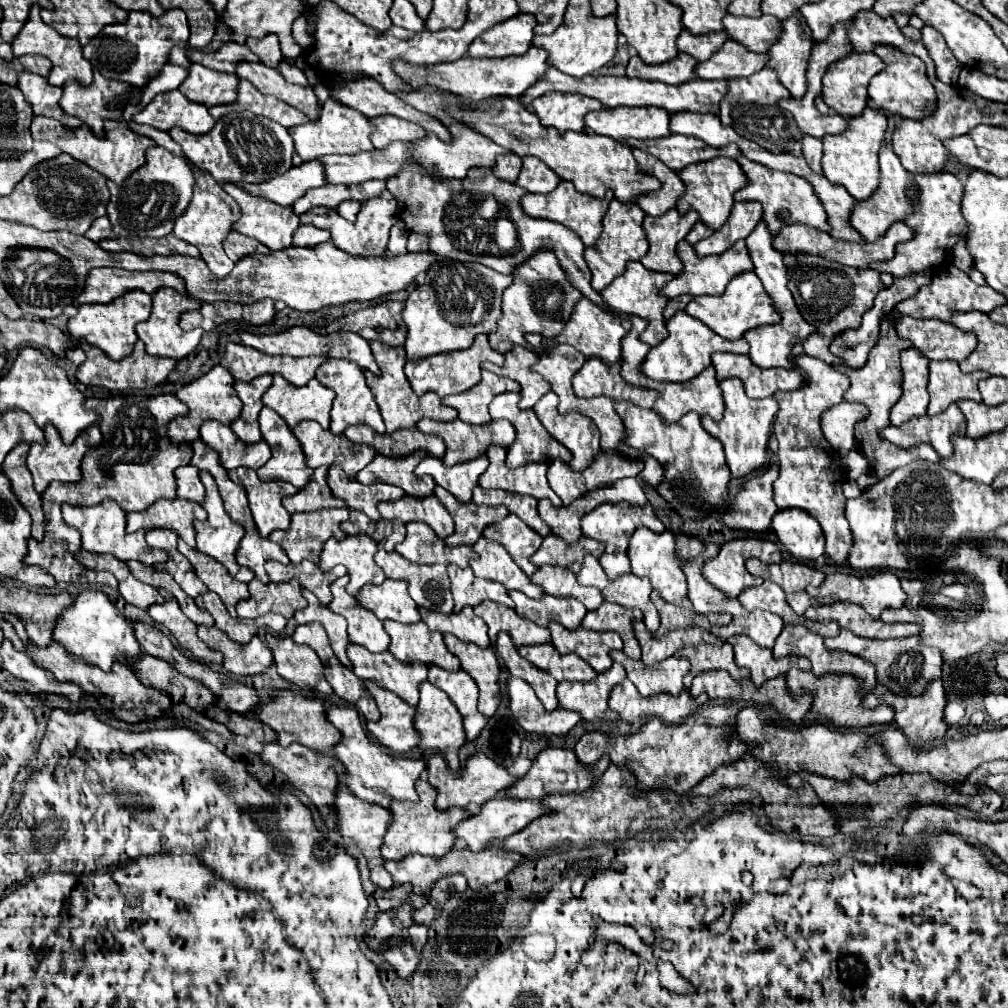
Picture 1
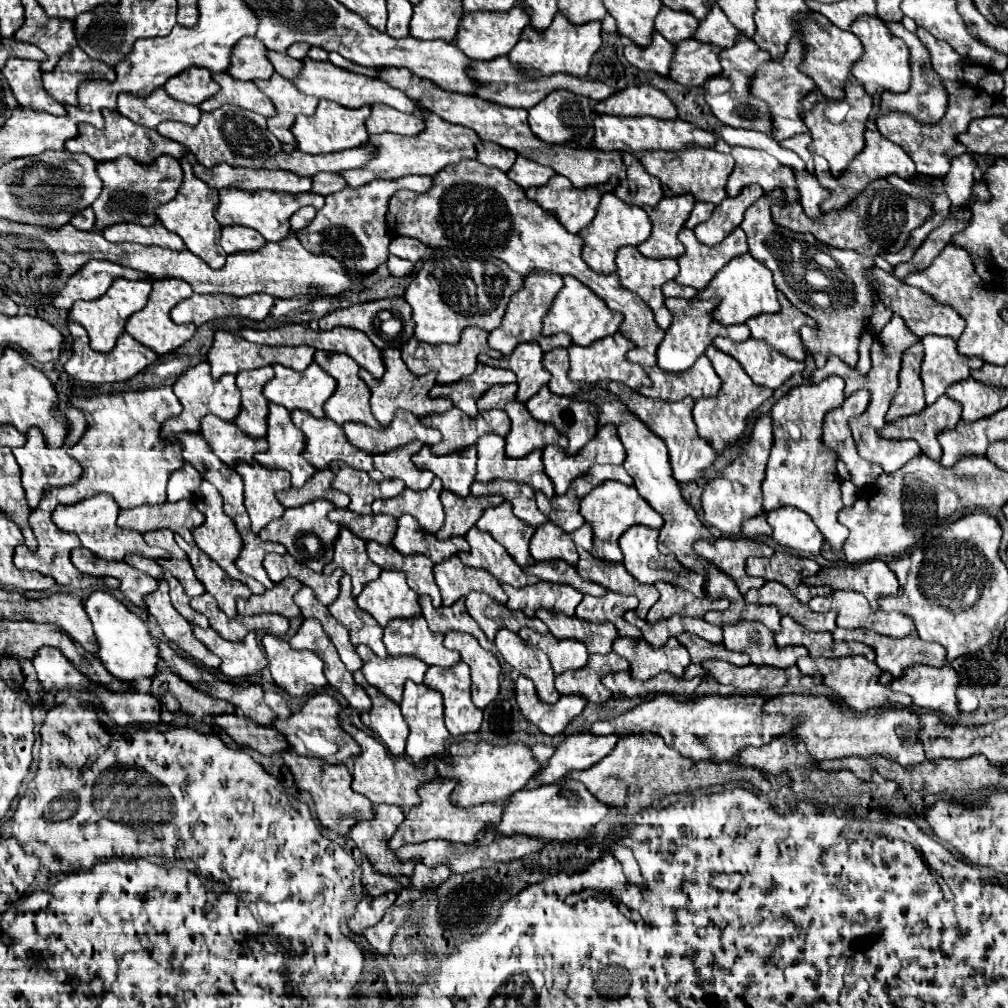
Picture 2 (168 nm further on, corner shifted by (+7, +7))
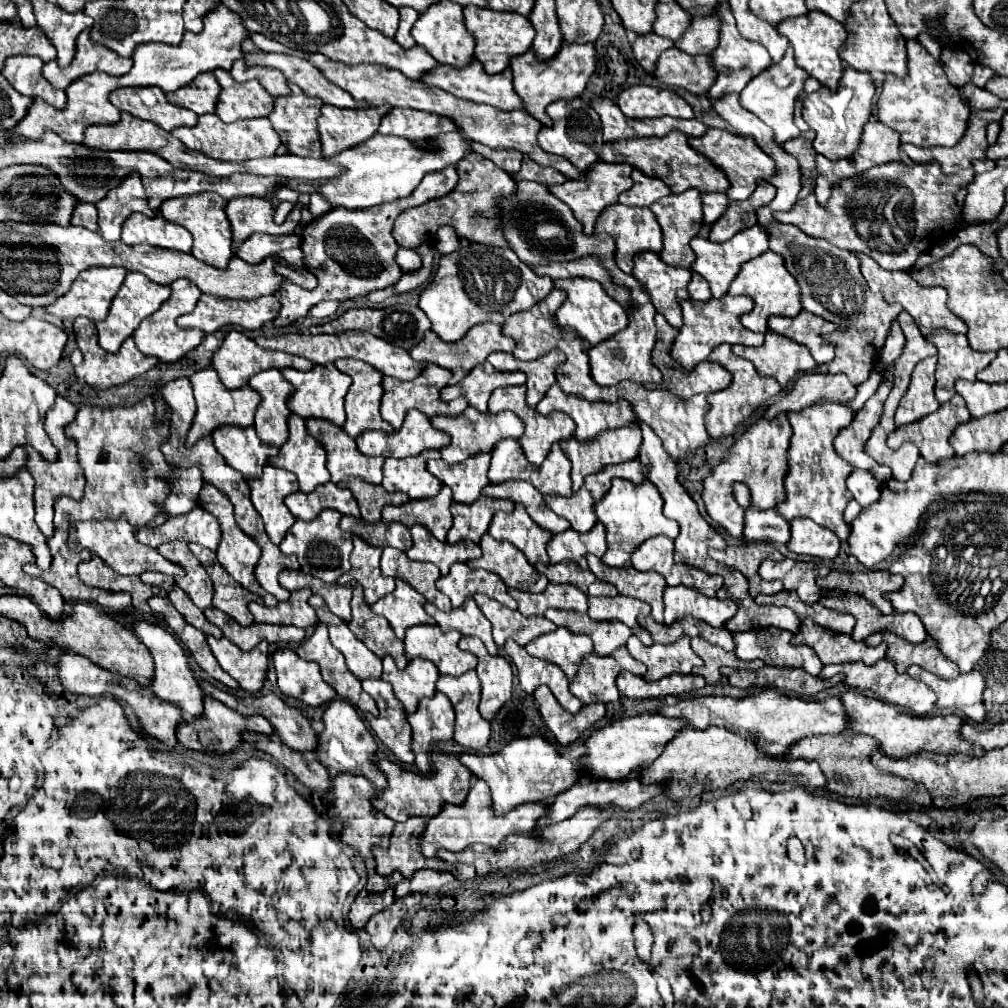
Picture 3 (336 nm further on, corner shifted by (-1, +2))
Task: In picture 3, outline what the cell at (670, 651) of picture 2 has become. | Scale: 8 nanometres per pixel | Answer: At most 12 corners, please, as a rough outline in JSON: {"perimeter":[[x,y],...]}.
{"perimeter":[[636,636],[626,644],[634,660],[646,664],[646,680],[690,674],[704,662],[690,638],[644,646]]}

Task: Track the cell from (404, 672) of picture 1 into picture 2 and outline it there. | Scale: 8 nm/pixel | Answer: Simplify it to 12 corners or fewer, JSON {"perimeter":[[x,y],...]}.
{"perimeter":[[366,645],[364,661],[368,683],[392,701],[402,701],[406,679],[422,683],[428,665],[416,657],[380,659]]}

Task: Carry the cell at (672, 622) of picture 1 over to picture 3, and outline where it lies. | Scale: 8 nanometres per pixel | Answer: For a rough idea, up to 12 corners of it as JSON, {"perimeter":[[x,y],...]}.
{"perimeter":[[688,586],[664,590],[664,624],[694,616],[722,628],[738,606]]}

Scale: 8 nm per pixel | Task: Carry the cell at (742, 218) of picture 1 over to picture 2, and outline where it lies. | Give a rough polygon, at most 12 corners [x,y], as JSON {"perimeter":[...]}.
{"perimeter":[[748,185],[726,197],[694,233],[716,245],[744,219],[744,211],[764,195]]}

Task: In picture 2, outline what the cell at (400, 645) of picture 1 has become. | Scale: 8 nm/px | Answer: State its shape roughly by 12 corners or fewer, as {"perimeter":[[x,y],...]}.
{"perimeter":[[424,617],[384,627],[388,655],[414,655],[426,665],[452,667],[460,653],[446,649]]}

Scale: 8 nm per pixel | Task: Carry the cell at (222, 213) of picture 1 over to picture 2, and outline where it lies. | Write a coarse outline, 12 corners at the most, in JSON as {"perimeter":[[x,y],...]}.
{"perimeter":[[180,159],[178,195],[156,209],[188,251],[212,269],[224,267],[214,219],[218,195]]}

